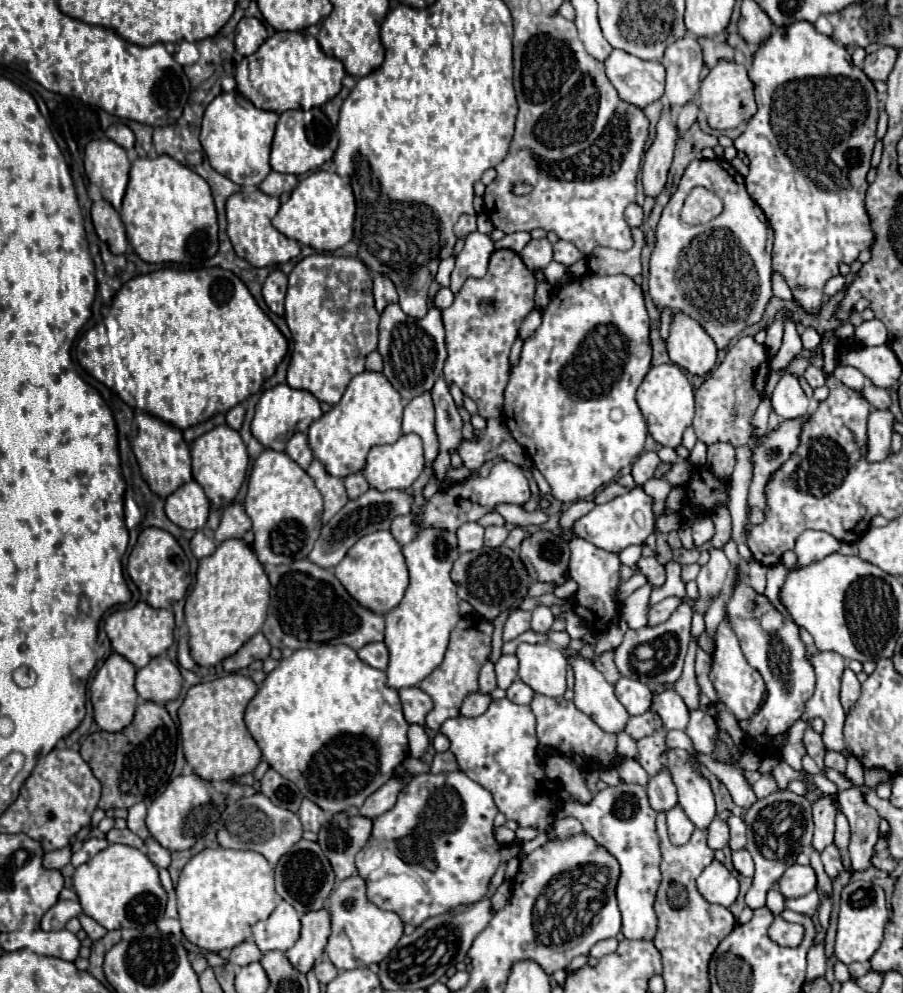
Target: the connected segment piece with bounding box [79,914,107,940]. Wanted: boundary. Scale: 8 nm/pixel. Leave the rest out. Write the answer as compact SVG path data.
M81 914L81 916L79 916L79 922L81 922L83 930L87 932L87 936L89 936L91 940L99 940L99 936L105 936L105 934L107 934L107 930L105 930L99 922L95 922L91 916L87 916L87 914Z

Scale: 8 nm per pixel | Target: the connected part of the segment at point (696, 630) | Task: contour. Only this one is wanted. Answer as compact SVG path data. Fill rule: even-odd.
M693 611L691 638L693 638L695 642L698 642L698 638L700 637L701 633L704 630L705 630L704 616Z

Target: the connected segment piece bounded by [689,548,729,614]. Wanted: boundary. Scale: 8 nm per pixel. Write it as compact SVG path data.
M715 548L709 552L711 552L711 560L705 566L701 566L701 572L695 580L699 586L699 600L689 600L689 604L701 614L705 614L707 608L711 606L711 598L715 598L723 590L729 572L729 560L725 552Z

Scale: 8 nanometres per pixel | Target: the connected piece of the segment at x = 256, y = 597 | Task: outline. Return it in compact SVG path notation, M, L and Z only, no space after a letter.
M229 538L217 550L199 560L197 582L185 602L191 656L199 666L215 666L235 654L255 632L261 630L269 606L269 578L253 548L239 538Z

